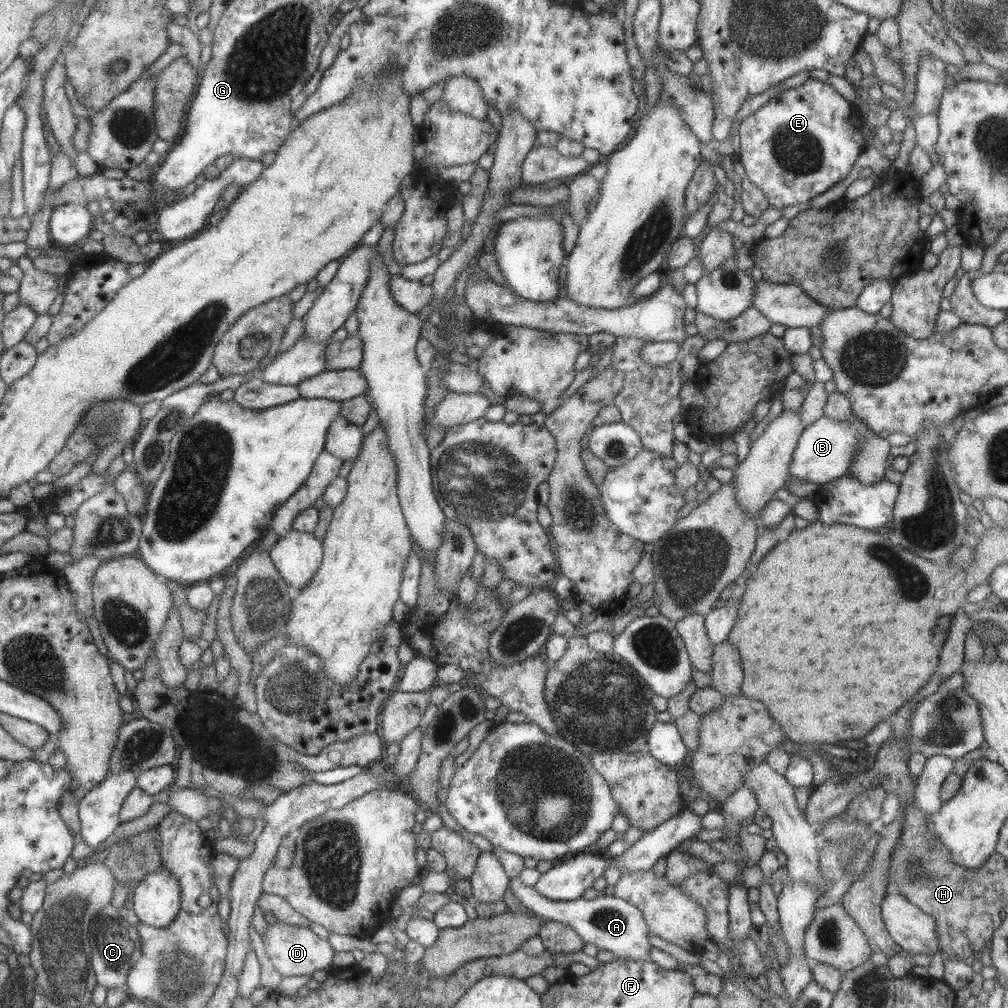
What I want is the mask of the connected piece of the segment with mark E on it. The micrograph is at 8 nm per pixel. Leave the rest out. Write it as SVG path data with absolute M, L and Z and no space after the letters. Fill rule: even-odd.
M812 78L797 88L780 91L738 123L740 147L735 159L743 164L744 178L762 190L770 207L782 209L799 202L807 203L843 180L857 156L866 148L865 124L860 122L858 112L858 108L837 94L829 84Z

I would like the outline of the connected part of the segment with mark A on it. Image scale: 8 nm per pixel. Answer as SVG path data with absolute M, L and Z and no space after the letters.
M517 876L510 879L509 888L519 903L531 913L538 915L544 923L554 921L573 928L584 944L593 944L597 951L609 951L623 961L645 964L649 960L652 946L647 939L651 934L640 910L629 902L607 894L598 894L591 900L585 900L582 896L570 901L549 900L533 887L525 886Z

